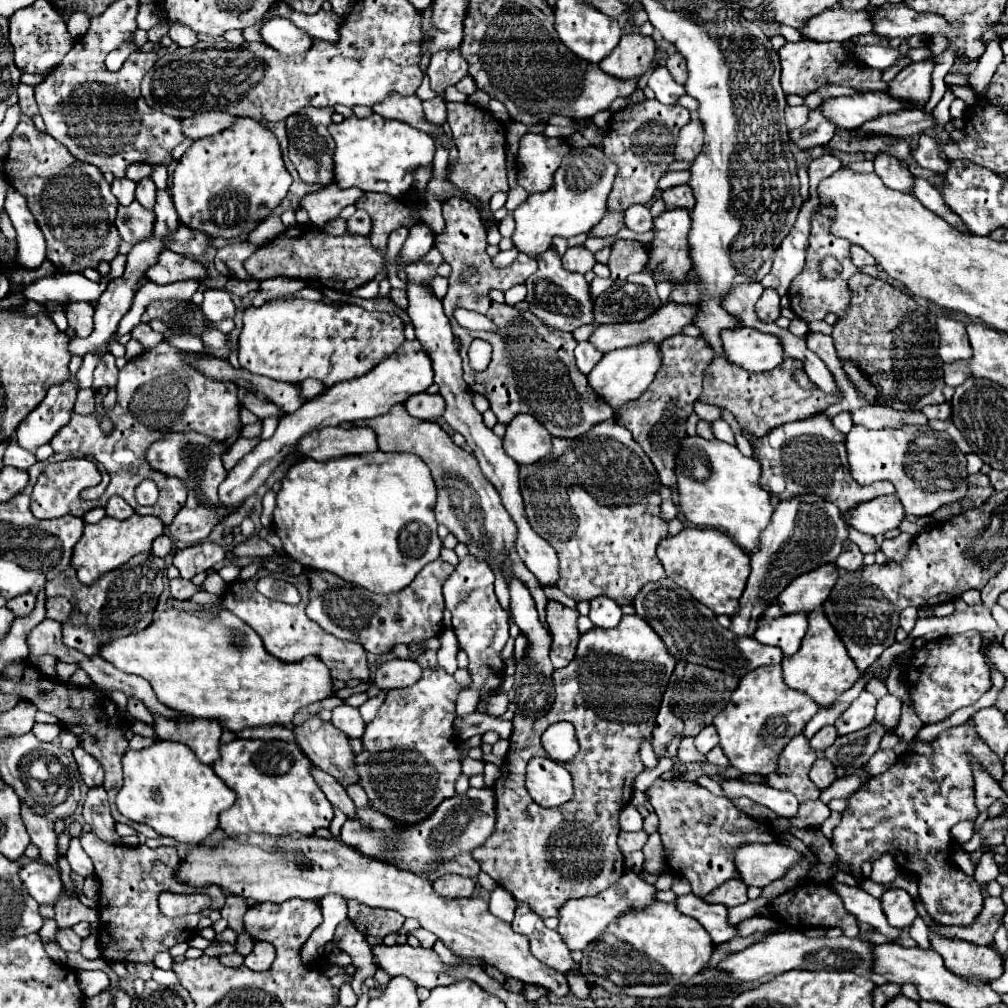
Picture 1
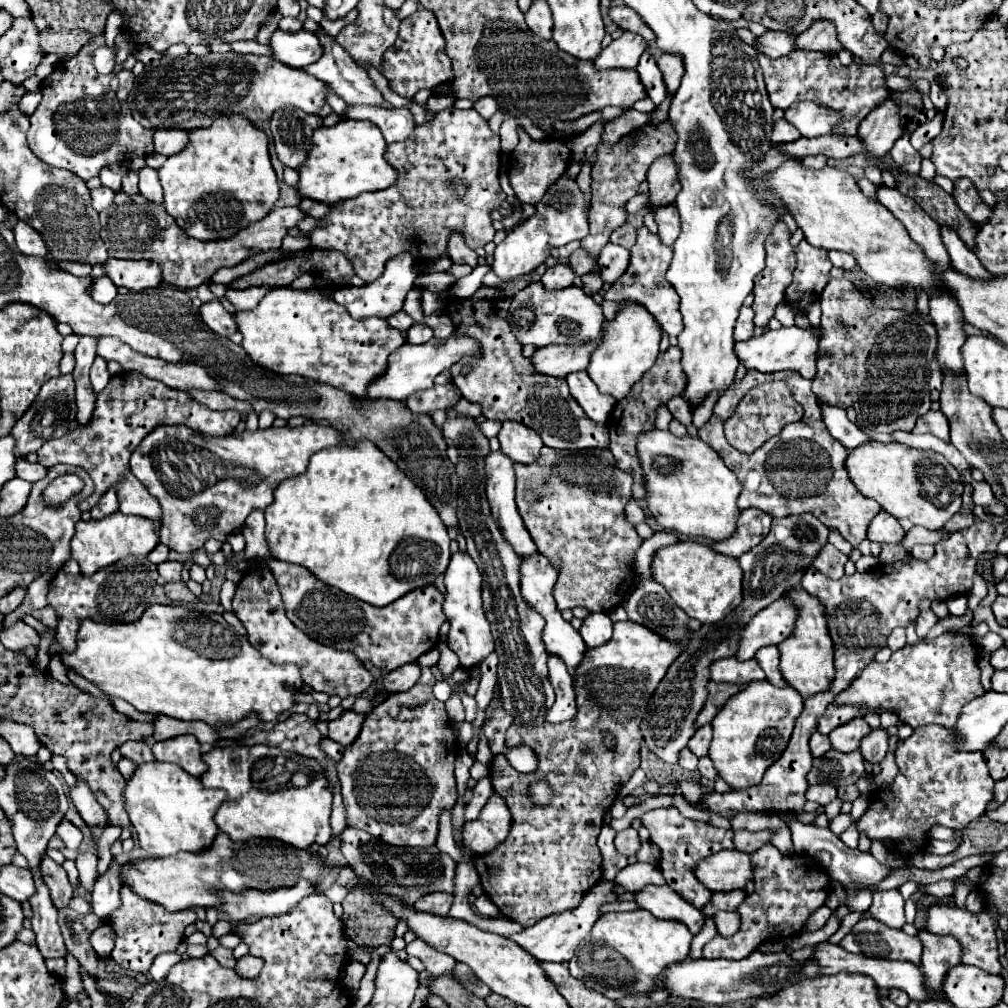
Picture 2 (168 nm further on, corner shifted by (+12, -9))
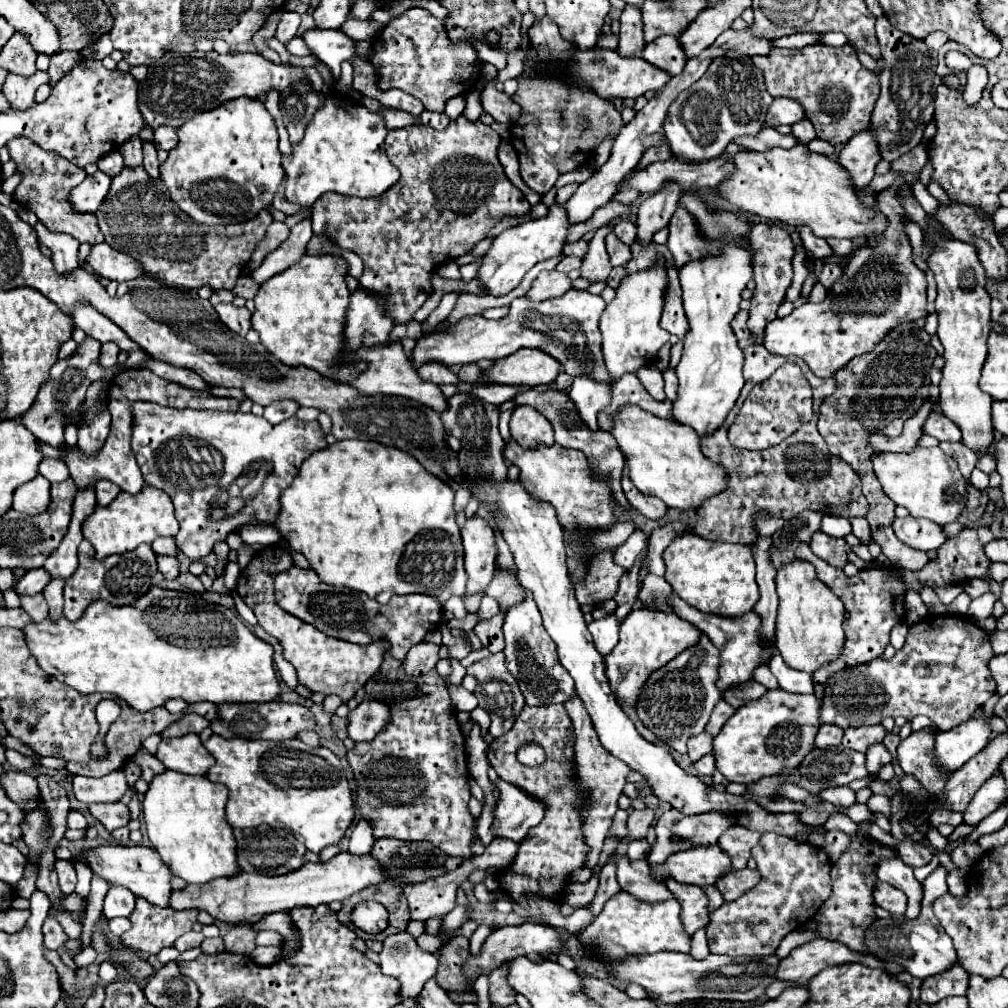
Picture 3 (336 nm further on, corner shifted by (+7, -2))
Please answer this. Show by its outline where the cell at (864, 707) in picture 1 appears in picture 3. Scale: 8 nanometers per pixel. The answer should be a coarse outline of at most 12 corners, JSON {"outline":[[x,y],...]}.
{"outline":[[877,726],[847,728],[843,746],[865,752],[887,730]]}

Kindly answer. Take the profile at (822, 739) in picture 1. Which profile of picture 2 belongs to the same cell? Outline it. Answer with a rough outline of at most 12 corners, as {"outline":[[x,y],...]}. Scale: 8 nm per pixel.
{"outline":[[816,731],[810,739],[814,757],[830,751],[828,735]]}

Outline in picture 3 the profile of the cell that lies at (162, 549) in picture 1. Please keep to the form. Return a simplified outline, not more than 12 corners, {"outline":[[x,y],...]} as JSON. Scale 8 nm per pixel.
{"outline":[[159,538],[153,544],[155,554],[175,556],[175,538]]}

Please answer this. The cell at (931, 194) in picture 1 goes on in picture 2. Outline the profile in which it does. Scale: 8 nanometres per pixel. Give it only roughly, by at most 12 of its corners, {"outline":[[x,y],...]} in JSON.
{"outline":[[950,227],[942,241],[952,265],[974,279],[992,277]]}

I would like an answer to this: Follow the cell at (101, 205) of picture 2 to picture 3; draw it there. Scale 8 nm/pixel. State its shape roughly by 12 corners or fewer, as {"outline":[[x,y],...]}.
{"outline":[[103,172],[87,176],[71,202],[77,212],[95,213],[111,188]]}

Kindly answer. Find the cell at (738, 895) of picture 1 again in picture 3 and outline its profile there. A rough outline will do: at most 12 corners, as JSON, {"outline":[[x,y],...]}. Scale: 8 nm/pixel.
{"outline":[[749,868],[729,872],[717,888],[727,902],[737,900],[759,882]]}

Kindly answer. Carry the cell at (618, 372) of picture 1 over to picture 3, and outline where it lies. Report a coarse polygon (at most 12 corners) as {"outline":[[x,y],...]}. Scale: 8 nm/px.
{"outline":[[663,266],[623,278],[601,316],[611,382],[653,362]]}

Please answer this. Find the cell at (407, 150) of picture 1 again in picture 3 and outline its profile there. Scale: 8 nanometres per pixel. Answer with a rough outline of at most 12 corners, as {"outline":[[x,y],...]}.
{"outline":[[333,94],[293,154],[285,198],[383,194],[399,170],[387,126]]}

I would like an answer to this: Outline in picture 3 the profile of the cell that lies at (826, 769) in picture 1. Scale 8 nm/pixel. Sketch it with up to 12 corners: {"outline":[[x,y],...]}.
{"outline":[[835,786],[819,792],[821,800],[835,806],[855,804],[849,786]]}

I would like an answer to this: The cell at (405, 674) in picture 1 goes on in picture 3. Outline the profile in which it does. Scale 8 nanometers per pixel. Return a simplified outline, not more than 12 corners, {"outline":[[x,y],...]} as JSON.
{"outline":[[415,644],[403,668],[407,676],[423,676],[435,668],[439,646]]}

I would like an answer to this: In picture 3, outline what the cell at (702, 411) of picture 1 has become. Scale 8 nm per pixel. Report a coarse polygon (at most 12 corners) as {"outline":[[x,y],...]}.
{"outline":[[673,370],[663,372],[665,394],[677,398],[677,376]]}

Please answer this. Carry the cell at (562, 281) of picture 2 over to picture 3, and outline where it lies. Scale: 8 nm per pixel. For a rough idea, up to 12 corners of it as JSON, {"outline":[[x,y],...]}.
{"outline":[[541,272],[527,292],[531,300],[565,294],[571,280],[565,272]]}

